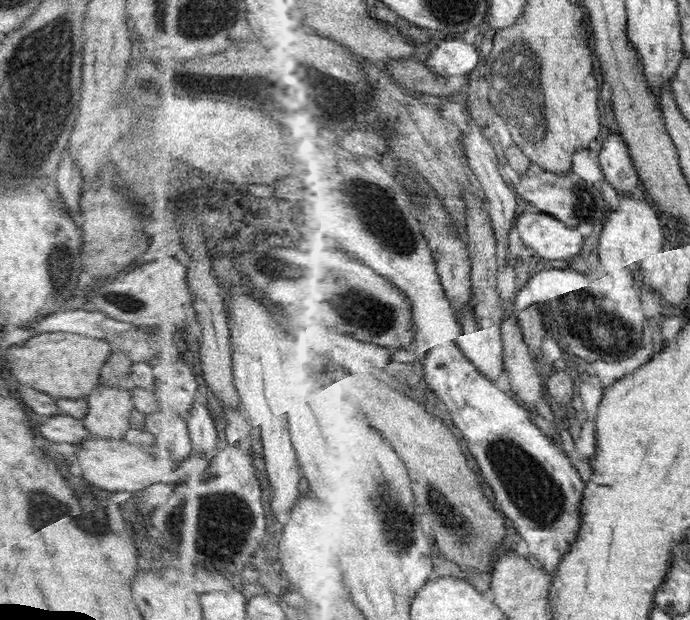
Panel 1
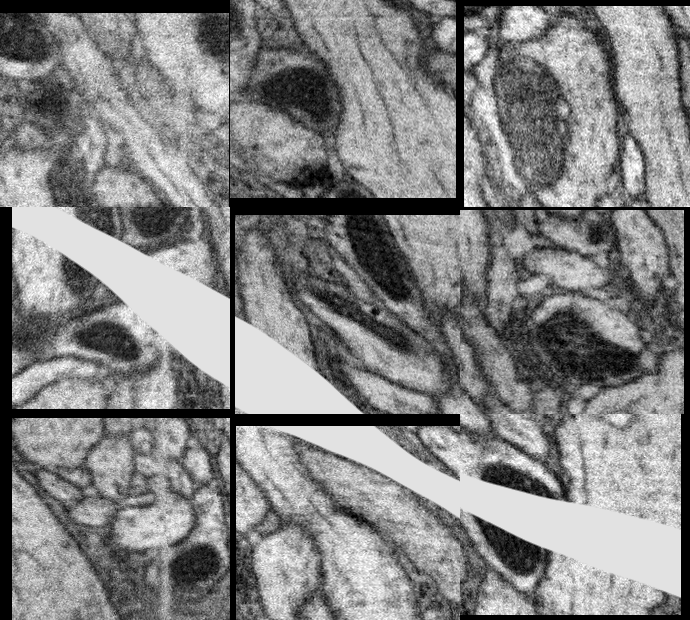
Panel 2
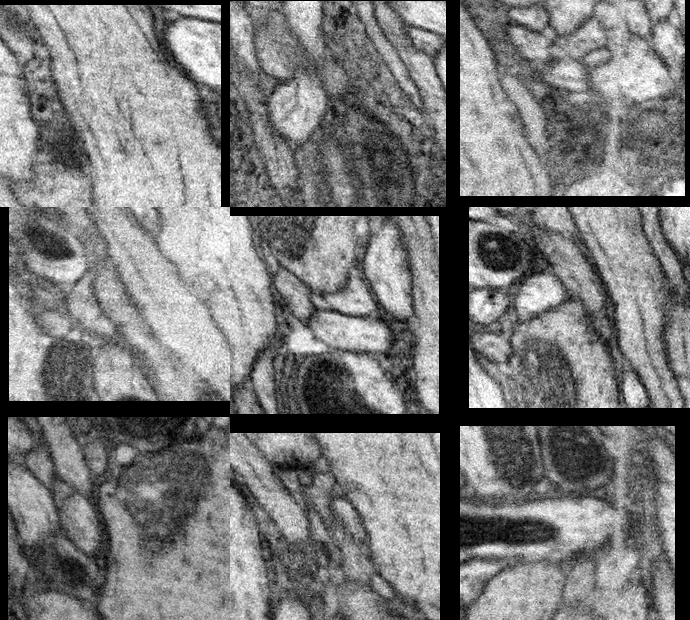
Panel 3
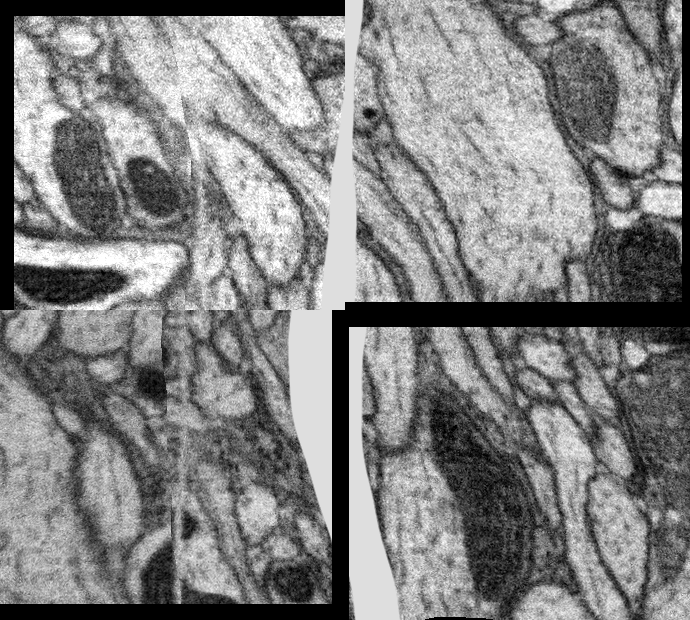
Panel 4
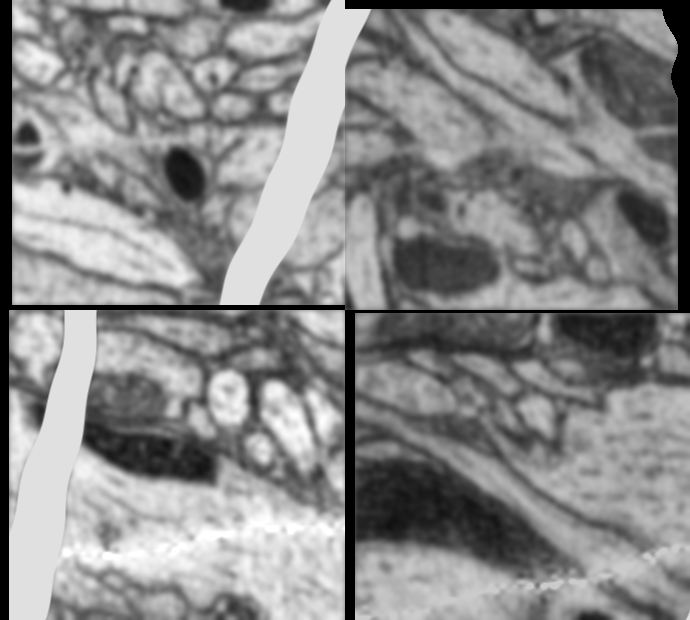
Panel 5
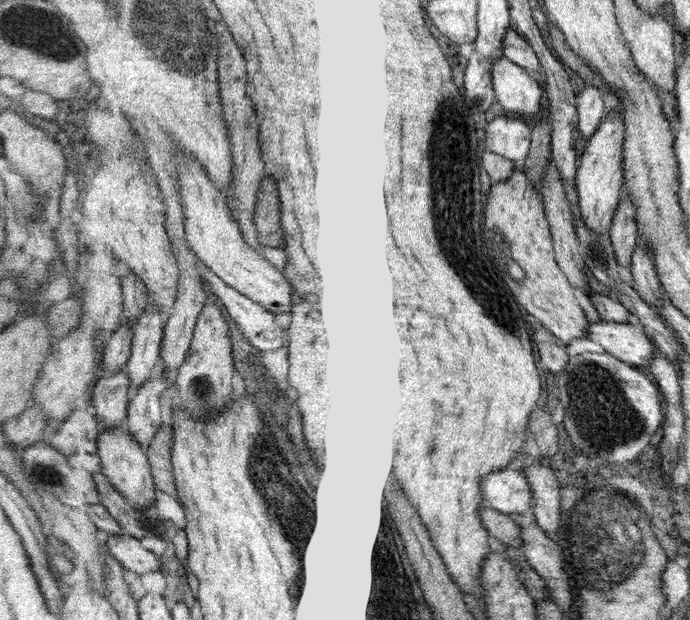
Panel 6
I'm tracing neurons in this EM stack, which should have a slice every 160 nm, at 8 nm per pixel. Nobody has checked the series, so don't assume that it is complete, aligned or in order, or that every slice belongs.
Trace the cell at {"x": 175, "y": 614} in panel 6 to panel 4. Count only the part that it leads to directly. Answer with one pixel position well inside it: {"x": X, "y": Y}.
{"x": 316, "y": 541}

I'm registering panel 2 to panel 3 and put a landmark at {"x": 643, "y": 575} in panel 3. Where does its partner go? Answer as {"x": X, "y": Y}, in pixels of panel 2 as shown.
{"x": 189, "y": 375}

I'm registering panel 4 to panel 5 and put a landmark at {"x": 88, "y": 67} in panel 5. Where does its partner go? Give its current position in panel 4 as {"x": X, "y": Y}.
{"x": 252, "y": 447}

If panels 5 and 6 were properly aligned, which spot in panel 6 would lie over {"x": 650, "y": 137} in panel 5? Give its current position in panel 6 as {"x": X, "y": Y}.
{"x": 121, "y": 15}

